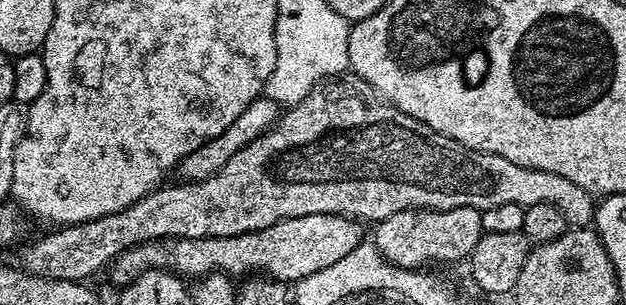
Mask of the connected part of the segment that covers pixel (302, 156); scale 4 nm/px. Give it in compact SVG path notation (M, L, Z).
M343 74L337 78L327 78L318 84L300 101L299 104L291 104L279 115L278 120L271 126L267 132L260 134L260 138L252 138L244 150L236 150L232 158L212 178L201 180L200 182L178 182L175 188L166 188L159 186L150 192L144 198L140 198L132 206L120 210L116 214L108 214L104 218L89 220L83 224L67 224L59 227L57 230L50 230L47 236L42 236L35 242L31 248L26 248L22 252L22 257L16 260L17 267L22 268L25 272L30 272L33 276L43 276L53 280L76 280L79 282L89 281L89 276L94 276L102 267L105 269L121 252L126 252L129 248L134 248L138 244L148 244L151 242L166 242L171 238L180 240L199 240L209 236L239 236L245 232L255 232L264 230L272 226L278 220L287 220L288 218L300 218L308 214L336 214L337 216L348 216L352 220L359 222L377 222L396 214L405 208L439 208L440 210L452 210L453 208L491 208L492 206L505 206L507 202L519 204L521 208L536 206L537 204L551 204L564 214L567 225L570 228L588 228L594 223L594 210L596 207L595 197L584 186L576 186L576 182L570 181L569 178L560 178L560 174L552 174L544 170L532 170L531 168L521 168L516 166L516 162L508 162L508 158L500 158L500 154L488 154L480 150L472 150L460 142L456 142L451 136L440 134L432 130L424 122L404 114L396 106L387 104L377 92L373 91L367 80L361 80L360 77L353 74Z

